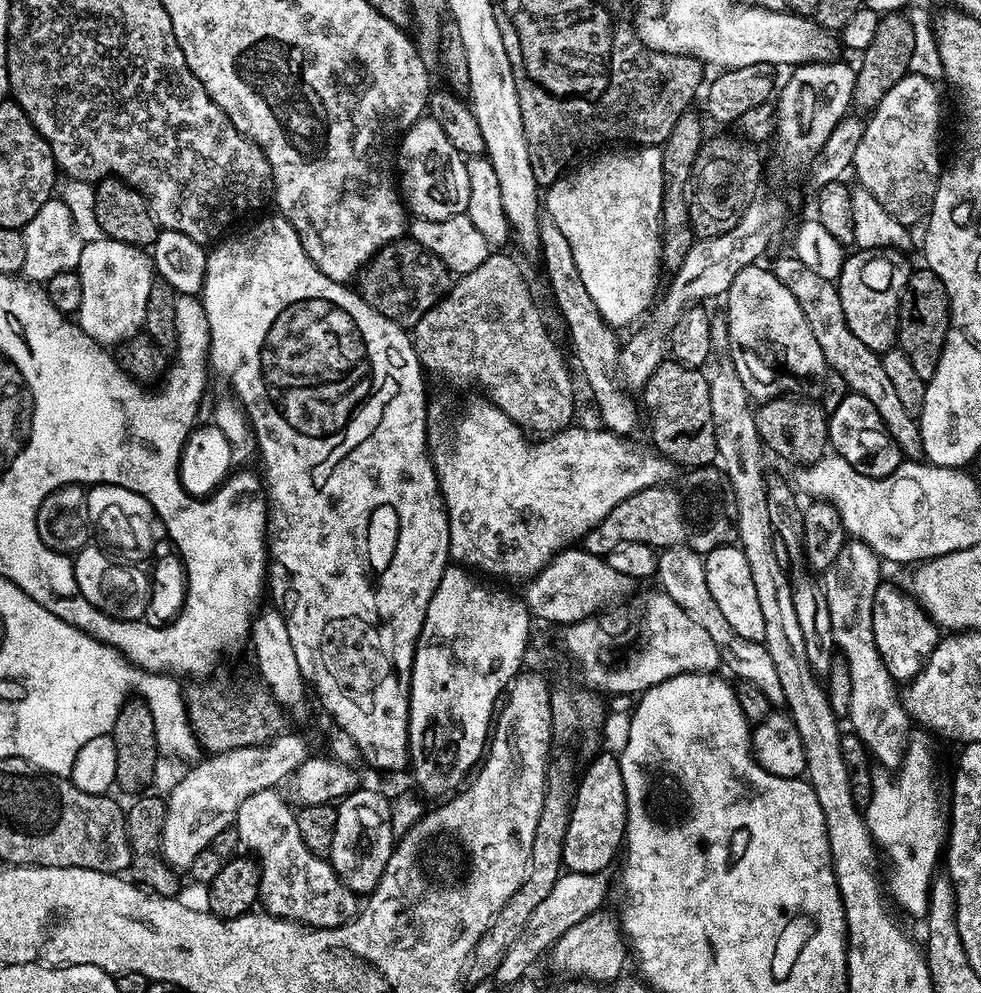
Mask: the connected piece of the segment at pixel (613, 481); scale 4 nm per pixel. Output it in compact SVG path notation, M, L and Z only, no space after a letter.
M479 394L472 396L460 409L457 410L452 404L443 404L442 401L433 399L428 406L428 447L432 458L432 465L436 468L436 477L440 483L440 493L444 496L444 506L448 509L448 554L457 565L468 570L475 570L477 573L485 572L488 576L509 576L512 580L527 582L533 576L538 575L545 566L552 561L557 552L564 548L575 545L583 539L588 531L618 502L638 494L642 490L652 488L655 484L667 484L677 475L678 468L666 456L661 456L659 452L651 447L639 448L636 444L631 444L631 439L623 435L605 430L603 427L597 428L576 428L569 426L561 429L552 435L545 435L543 438L536 438L536 441L527 440L526 432L523 428L512 421L496 404L493 404L488 396Z

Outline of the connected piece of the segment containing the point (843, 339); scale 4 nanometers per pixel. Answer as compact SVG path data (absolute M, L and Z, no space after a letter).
M787 255L778 257L770 264L770 271L776 275L778 282L782 282L782 286L786 286L786 290L790 290L790 294L794 294L798 306L802 306L802 314L814 338L818 338L818 346L822 346L825 365L842 374L855 395L870 398L870 403L874 405L874 410L878 410L890 438L894 438L901 457L919 461L924 456L924 447L917 417L908 412L906 406L902 406L894 385L886 375L883 359L874 350L862 346L862 342L858 342L858 338L854 338L854 334L846 326L839 287L833 281L814 274L814 270L797 260L795 255Z

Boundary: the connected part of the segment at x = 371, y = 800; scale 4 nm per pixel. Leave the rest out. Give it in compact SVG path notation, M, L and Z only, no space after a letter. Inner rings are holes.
M361 787L349 793L337 803L332 829L330 832L328 851L330 850L329 867L333 875L339 878L358 896L372 892L383 865L387 860L391 843L396 839L391 829L391 801L386 795L376 790Z

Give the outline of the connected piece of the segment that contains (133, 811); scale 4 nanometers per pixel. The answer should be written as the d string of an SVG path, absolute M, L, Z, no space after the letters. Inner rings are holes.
M141 791L127 797L128 801L120 804L120 817L122 818L122 834L126 834L126 854L128 866L126 876L138 888L153 892L159 896L172 896L175 893L177 875L173 872L163 858L160 850L160 832L163 830L165 810L165 797L163 795Z

